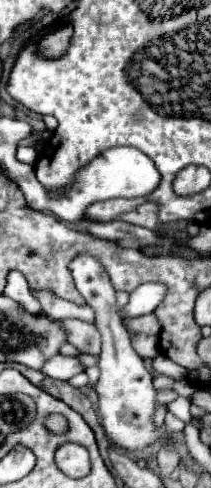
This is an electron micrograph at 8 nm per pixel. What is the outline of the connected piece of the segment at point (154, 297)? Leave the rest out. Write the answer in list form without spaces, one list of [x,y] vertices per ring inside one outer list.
[[[144,283],[136,291],[130,293],[130,303],[122,309],[122,315],[126,319],[140,317],[146,313],[152,313],[166,297],[166,285],[162,283]]]

